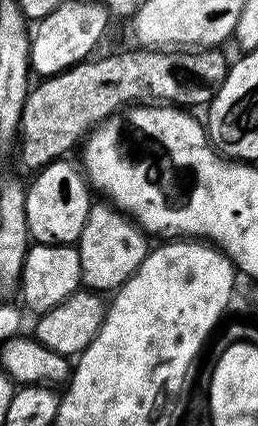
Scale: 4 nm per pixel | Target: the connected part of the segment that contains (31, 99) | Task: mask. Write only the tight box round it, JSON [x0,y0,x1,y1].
[19,49,230,169]

